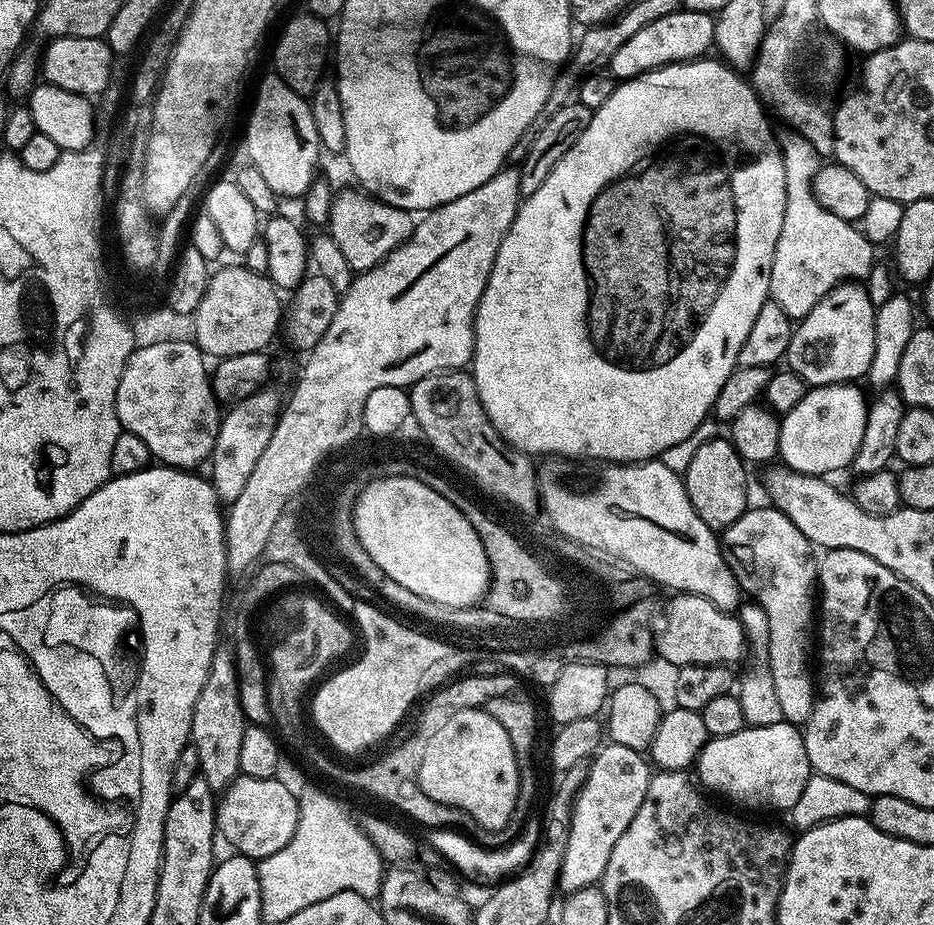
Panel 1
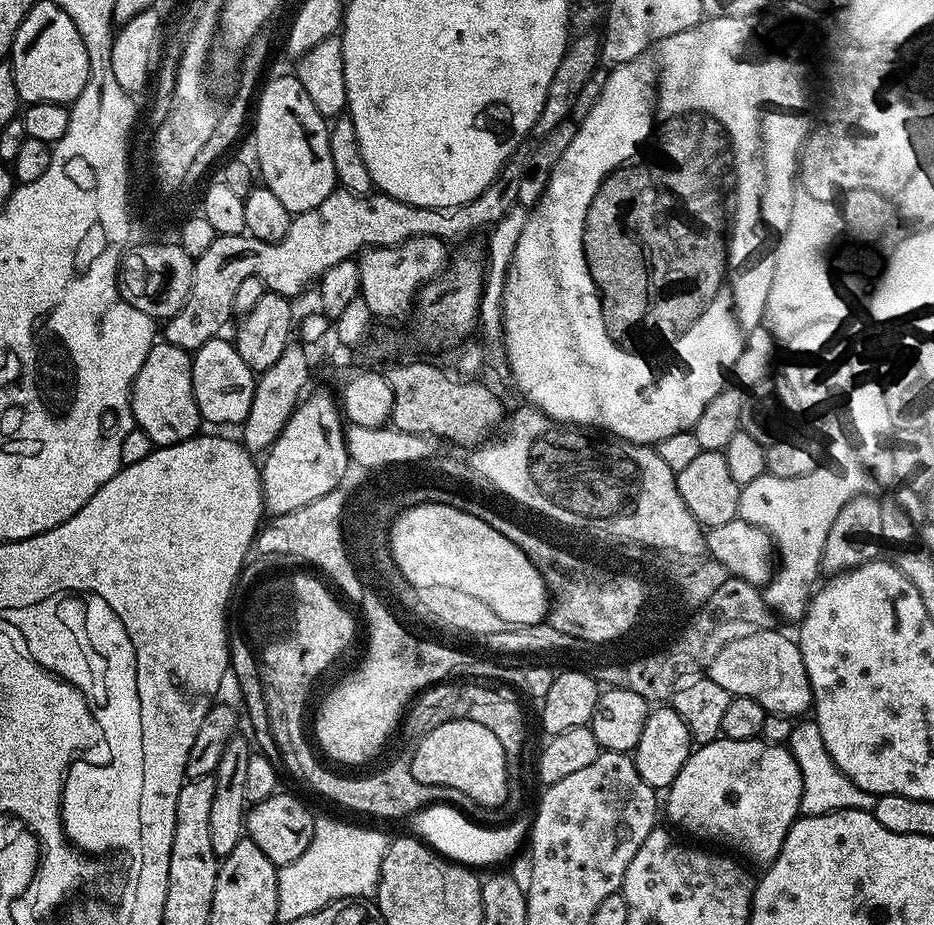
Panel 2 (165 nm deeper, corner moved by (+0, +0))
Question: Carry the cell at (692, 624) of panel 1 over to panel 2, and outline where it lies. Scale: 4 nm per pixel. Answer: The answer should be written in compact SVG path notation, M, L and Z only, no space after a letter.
M752 630L749 636L740 636L724 644L708 663L706 676L733 697L754 698L754 702L764 707L765 713L800 718L807 713L804 711L812 708L810 678L802 662L799 643L776 631Z

